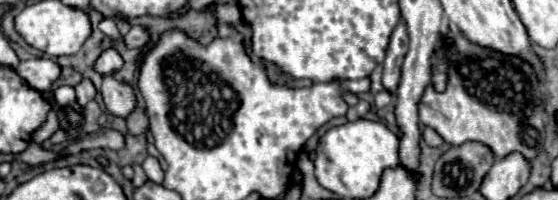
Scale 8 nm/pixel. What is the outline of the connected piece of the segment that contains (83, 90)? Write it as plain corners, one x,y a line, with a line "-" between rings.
84,78
84,80
76,86
76,96
78,96
78,102
80,102
82,106
86,106
88,100
92,100
92,98
96,96
96,86
92,84
92,80

